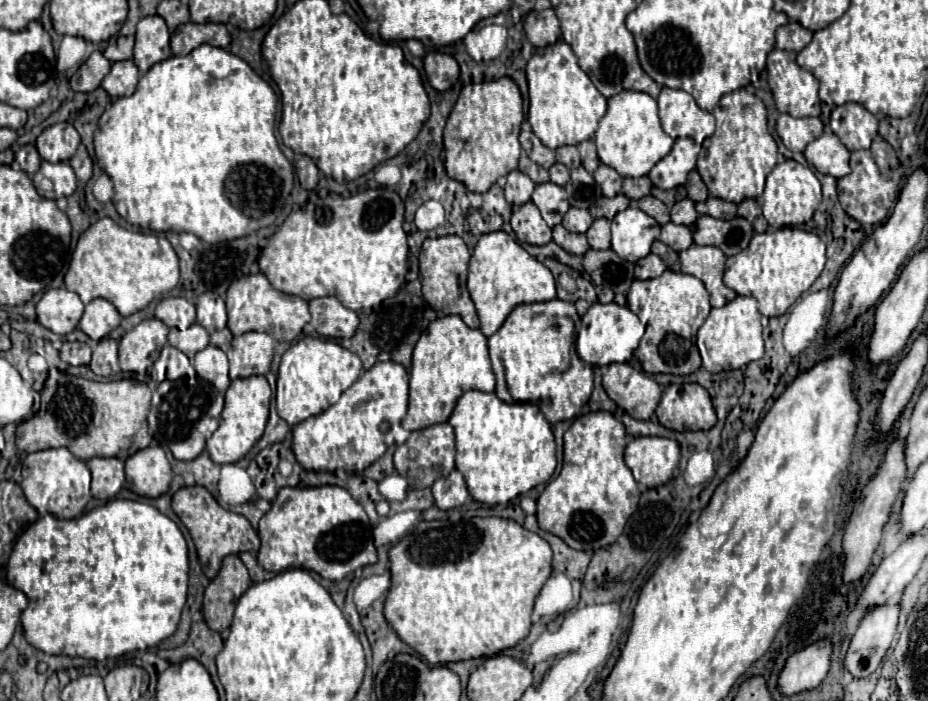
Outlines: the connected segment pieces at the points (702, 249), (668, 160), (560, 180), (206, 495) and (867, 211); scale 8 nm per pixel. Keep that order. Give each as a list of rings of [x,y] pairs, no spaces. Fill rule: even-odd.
[[[692,244],[688,250],[680,252],[680,264],[684,274],[692,274],[704,282],[712,306],[724,306],[736,298],[736,292],[726,288],[722,282],[726,256],[720,248]]]
[[[688,138],[676,140],[672,150],[670,150],[670,154],[664,156],[648,172],[648,178],[660,190],[672,190],[676,186],[686,184],[688,172],[694,170],[694,166],[696,166],[698,150],[700,148],[694,144],[694,140],[688,140]]]
[[[554,164],[548,172],[550,172],[550,182],[554,182],[558,186],[568,184],[568,180],[570,180],[570,170],[564,168],[564,164]]]
[[[188,486],[188,488],[180,488],[174,496],[172,496],[172,510],[176,512],[176,516],[180,518],[180,522],[188,528],[192,542],[196,546],[198,552],[198,560],[202,566],[202,572],[208,578],[214,578],[220,570],[222,558],[230,556],[230,554],[242,554],[242,552],[250,552],[250,550],[258,550],[260,540],[256,530],[250,526],[250,522],[240,516],[234,514],[230,510],[224,510],[214,498],[212,494],[202,488],[202,486]]]
[[[876,138],[872,144],[876,150],[868,148],[868,150],[852,152],[852,158],[850,158],[852,172],[838,180],[840,206],[850,218],[854,218],[860,224],[880,224],[888,216],[896,202],[896,194],[902,178],[900,164],[892,146],[886,144],[886,140],[882,138]]]

